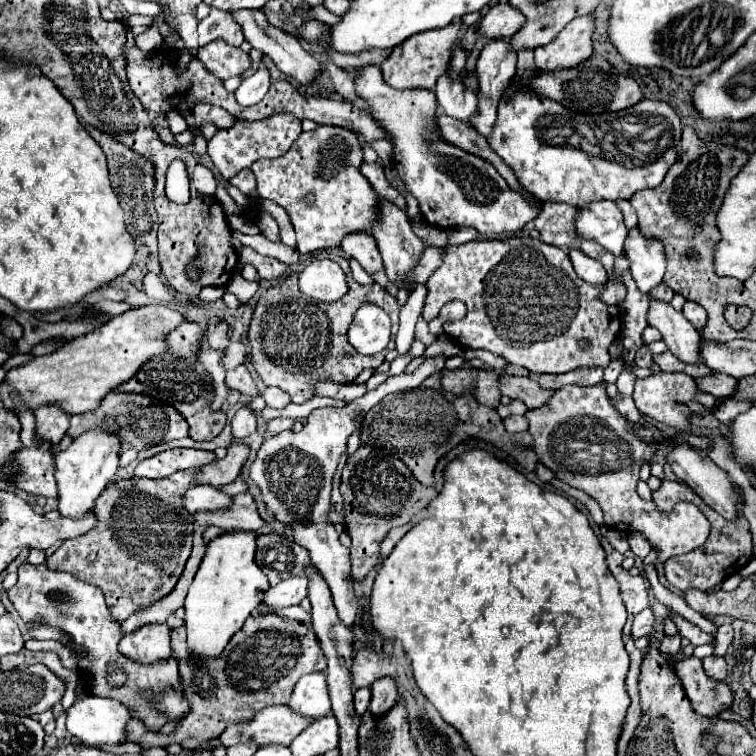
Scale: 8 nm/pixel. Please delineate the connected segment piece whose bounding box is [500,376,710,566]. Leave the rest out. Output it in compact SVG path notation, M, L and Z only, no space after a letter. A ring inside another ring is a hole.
M502 376L500 392L502 396L520 398L528 408L532 408L526 412L526 416L538 460L550 468L558 480L592 496L600 504L604 512L604 524L608 528L624 534L640 532L652 548L660 550L654 566L666 562L670 556L686 554L694 550L694 546L702 546L706 542L710 534L710 522L696 505L680 502L674 510L665 514L654 507L654 502L644 504L644 500L638 496L636 484L640 466L656 454L656 448L634 438L630 432L632 422L620 416L610 404L604 384L586 388L564 386L556 392L546 392L536 380L526 376Z

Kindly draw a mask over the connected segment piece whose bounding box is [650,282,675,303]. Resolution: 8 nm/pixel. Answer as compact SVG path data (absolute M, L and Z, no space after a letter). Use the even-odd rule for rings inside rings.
M662 282L651 290L650 295L653 295L658 300L670 303L675 292Z

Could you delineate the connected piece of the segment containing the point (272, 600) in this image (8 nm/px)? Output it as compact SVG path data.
M294 576L294 578L282 580L280 584L270 586L270 590L266 590L266 598L262 598L262 602L254 610L254 614L264 614L264 604L272 612L288 608L292 604L300 604L300 600L308 596L306 588L308 588L308 578L304 578L304 576Z

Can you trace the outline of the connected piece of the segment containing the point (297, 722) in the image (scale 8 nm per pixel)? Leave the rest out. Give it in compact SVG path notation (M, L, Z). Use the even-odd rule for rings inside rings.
M280 704L258 712L250 722L228 726L220 740L226 748L244 742L254 742L258 748L268 744L288 746L288 742L292 742L296 734L300 734L310 722L310 718L302 718L300 714L294 714L284 704Z

